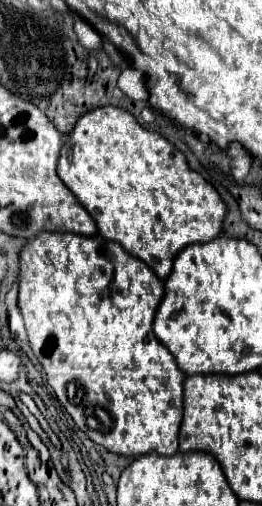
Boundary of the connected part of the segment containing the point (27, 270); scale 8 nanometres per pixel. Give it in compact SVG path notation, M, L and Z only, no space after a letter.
M39 232L33 240L29 240L23 250L19 252L19 310L25 322L25 330L29 336L29 346L37 360L43 364L43 370L47 374L47 382L53 388L57 400L61 406L71 414L75 424L95 442L103 448L109 448L111 452L125 454L125 456L141 456L147 452L159 452L163 456L173 456L177 452L177 436L179 436L179 424L183 416L183 380L185 374L177 368L177 362L173 360L171 352L155 338L151 324L157 310L157 304L163 296L163 280L155 276L155 272L141 260L129 256L117 242L111 242L99 234L95 236L81 236L81 234L61 234L61 232Z

